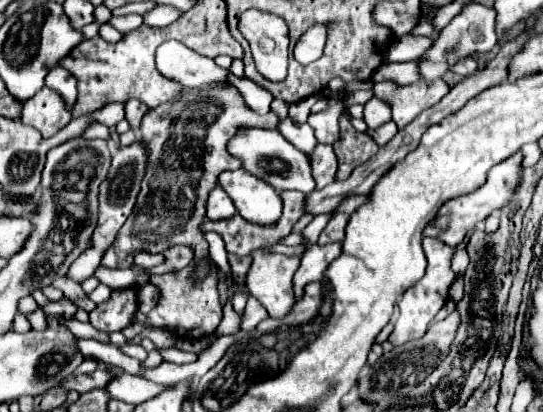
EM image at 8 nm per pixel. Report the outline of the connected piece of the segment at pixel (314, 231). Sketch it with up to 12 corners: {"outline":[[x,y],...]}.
{"outline":[[330,212],[314,216],[304,228],[306,248],[318,240],[320,230],[332,218]]}

